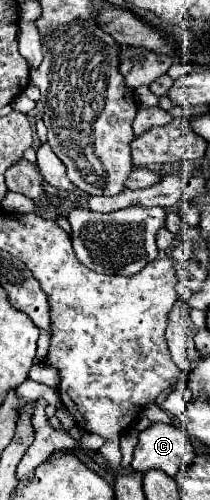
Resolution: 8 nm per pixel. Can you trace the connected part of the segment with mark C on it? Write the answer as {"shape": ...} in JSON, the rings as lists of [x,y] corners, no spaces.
{"shape":[[[157,422],[139,432],[131,468],[137,472],[159,468],[167,476],[175,478],[177,470],[187,466],[193,458],[193,444],[185,429]]]}

